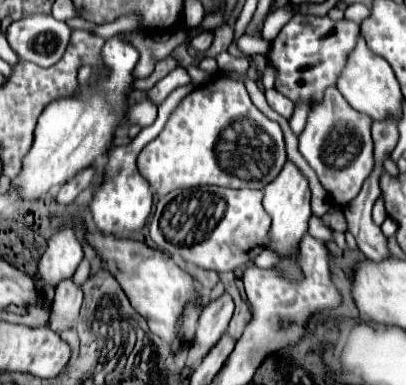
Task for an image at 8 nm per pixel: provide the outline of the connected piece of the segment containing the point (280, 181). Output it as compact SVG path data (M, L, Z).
M287 160L281 174L265 186L265 198L263 198L263 208L267 210L267 214L271 216L273 224L271 224L271 248L283 256L287 256L287 260L283 260L279 264L279 268L285 272L287 278L299 278L299 268L295 266L297 260L297 246L301 242L301 238L307 234L307 222L311 216L311 206L309 206L309 182L307 178L301 174L301 170Z

